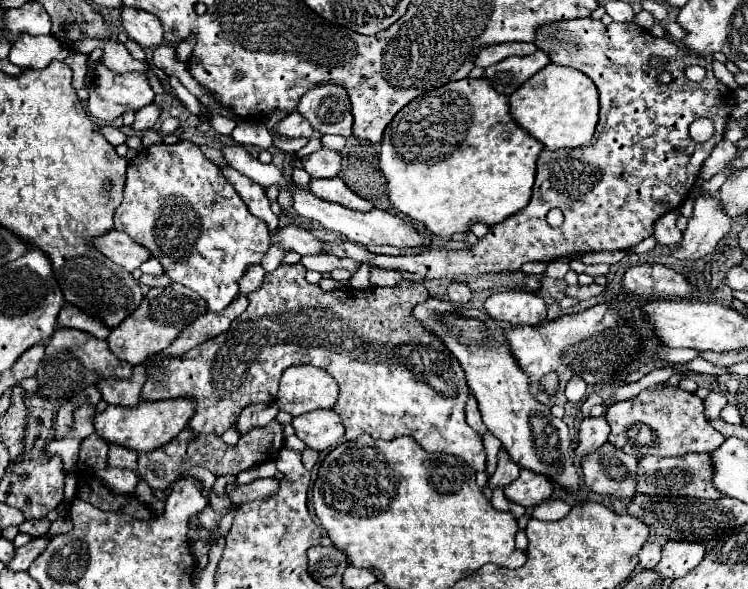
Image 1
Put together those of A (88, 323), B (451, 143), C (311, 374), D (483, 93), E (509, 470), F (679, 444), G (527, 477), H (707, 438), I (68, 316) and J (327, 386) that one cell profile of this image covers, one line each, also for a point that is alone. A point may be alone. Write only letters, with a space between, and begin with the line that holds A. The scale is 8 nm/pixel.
A I
B D
C J
E
F H
G

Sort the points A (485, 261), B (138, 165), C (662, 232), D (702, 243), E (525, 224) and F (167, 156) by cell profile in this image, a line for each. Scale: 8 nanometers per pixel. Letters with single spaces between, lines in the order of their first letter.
A E
B F
C
D

